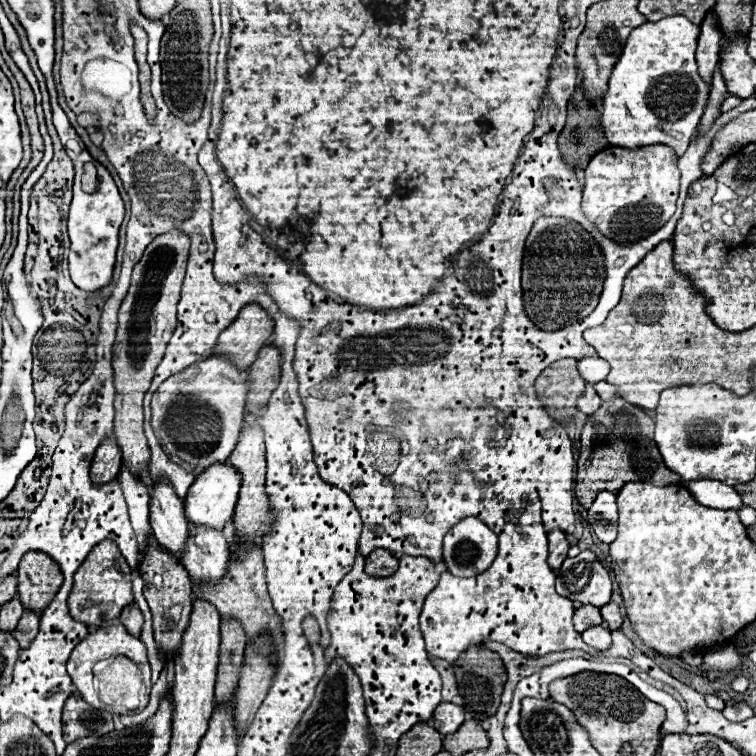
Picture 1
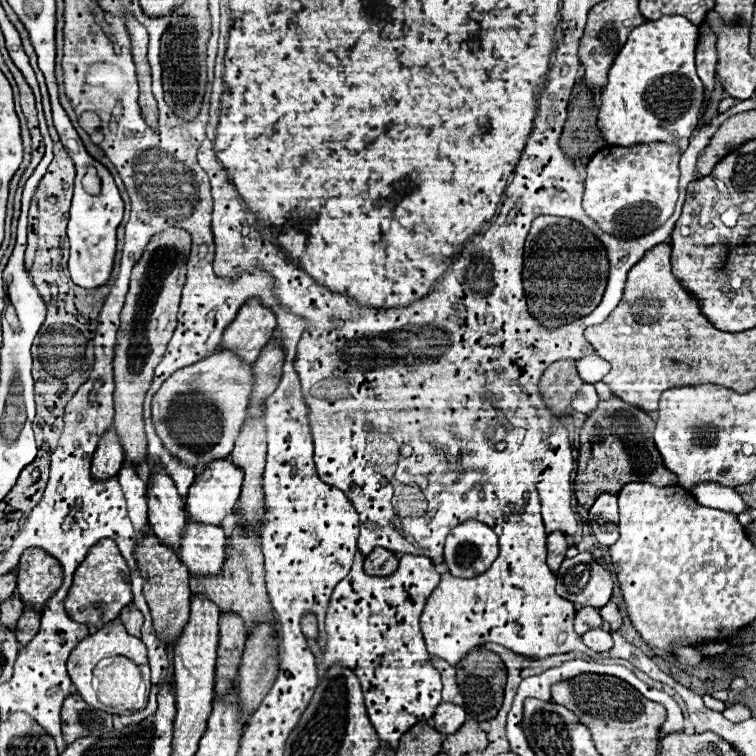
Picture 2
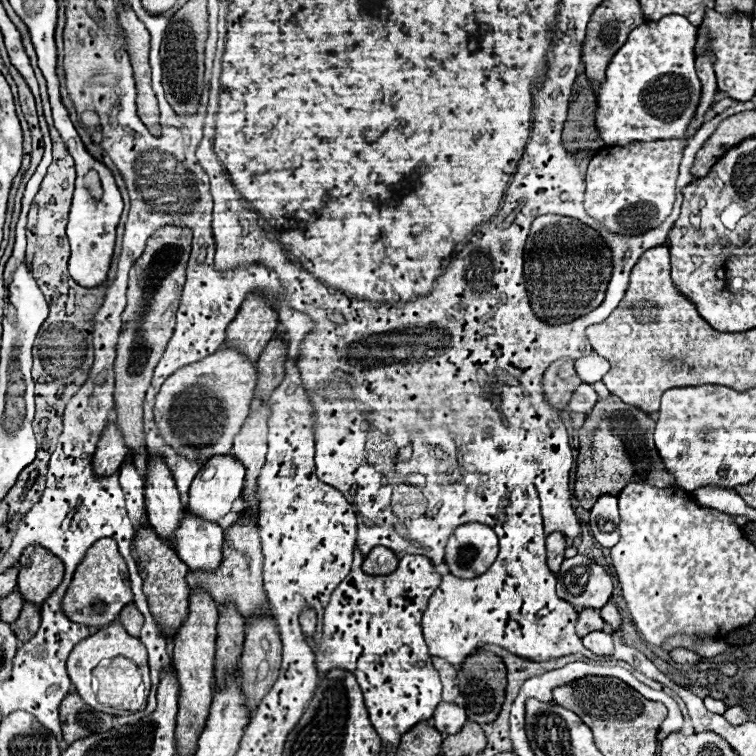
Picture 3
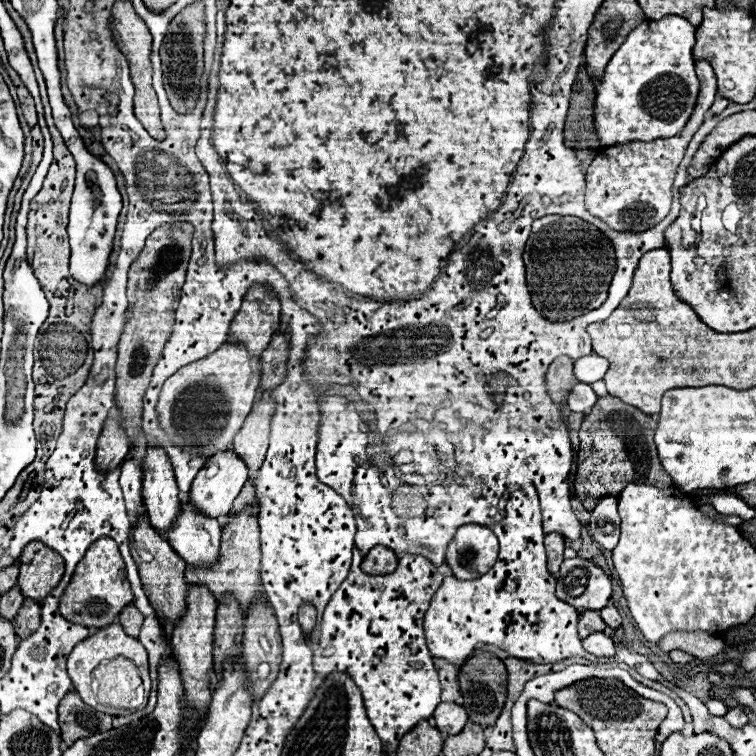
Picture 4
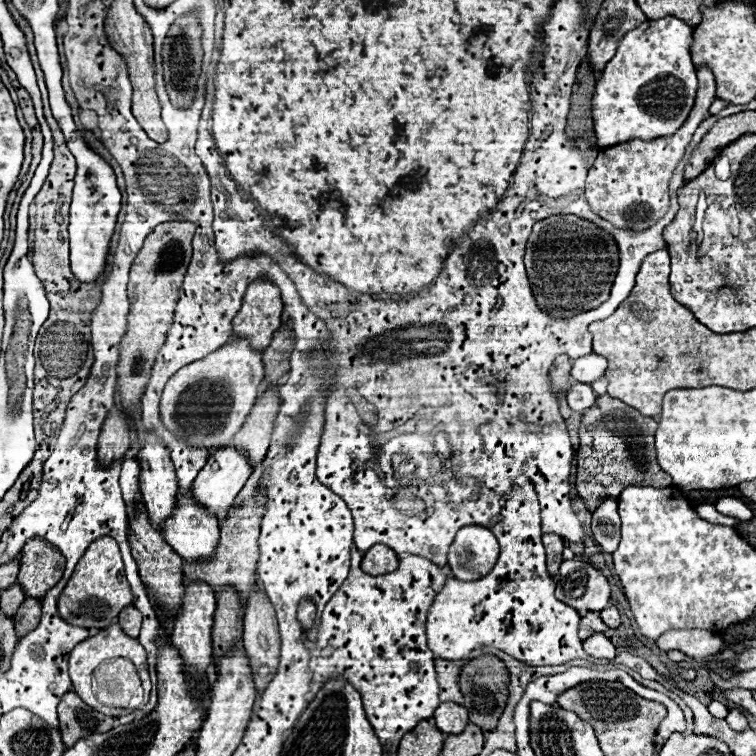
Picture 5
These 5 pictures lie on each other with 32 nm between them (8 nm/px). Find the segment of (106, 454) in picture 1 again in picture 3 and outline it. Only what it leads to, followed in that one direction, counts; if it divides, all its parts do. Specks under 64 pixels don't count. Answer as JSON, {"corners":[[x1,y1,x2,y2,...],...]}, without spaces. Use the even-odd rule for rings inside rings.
{"corners":[[110,422,108,428,104,430,104,434,100,436,100,442,98,442,98,448,96,448,94,460,92,460,92,470,100,478,118,472,126,460,126,452,128,450,124,446,122,434,118,432,116,424]]}

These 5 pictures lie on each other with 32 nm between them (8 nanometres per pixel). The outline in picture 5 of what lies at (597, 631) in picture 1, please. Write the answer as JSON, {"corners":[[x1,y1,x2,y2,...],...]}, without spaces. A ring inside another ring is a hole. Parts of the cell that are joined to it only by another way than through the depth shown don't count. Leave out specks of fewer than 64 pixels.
{"corners":[[594,634,584,640,584,650,594,658,608,658,612,660,616,656,616,646,606,638,604,634]]}

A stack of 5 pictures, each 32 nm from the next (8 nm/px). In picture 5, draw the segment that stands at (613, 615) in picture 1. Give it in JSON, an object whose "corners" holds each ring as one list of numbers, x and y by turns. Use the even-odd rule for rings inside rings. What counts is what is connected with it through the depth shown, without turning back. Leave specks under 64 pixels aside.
{"corners":[[610,606,610,608,604,608,604,610,600,612,600,616,602,616,604,624,608,624,610,628,618,628,618,626,620,626,620,614,618,614,616,606]]}

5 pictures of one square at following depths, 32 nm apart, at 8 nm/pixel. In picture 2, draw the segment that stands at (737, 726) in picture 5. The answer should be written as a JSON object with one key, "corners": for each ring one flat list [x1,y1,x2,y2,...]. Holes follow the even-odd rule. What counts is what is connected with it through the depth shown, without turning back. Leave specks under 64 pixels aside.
{"corners":[[734,704,734,706,728,706,724,712,722,712,730,722,744,722,752,716,750,708,744,706,744,704]]}

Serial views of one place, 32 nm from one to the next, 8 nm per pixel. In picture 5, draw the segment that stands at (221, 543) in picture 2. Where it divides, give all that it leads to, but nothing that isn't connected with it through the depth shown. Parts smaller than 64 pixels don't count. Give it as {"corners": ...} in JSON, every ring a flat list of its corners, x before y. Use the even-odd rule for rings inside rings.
{"corners":[[188,492,184,498,178,498,174,516,164,524,166,542,186,560,210,560,216,554,216,544,220,538,218,518,214,514,204,514,196,502,192,502,192,494]]}

